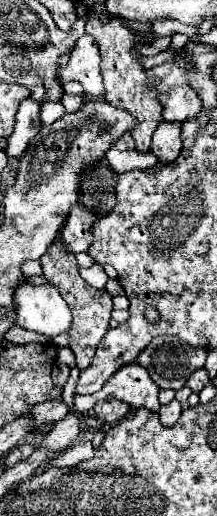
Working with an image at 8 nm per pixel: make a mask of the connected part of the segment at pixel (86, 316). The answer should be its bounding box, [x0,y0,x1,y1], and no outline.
[41,240,113,370]

